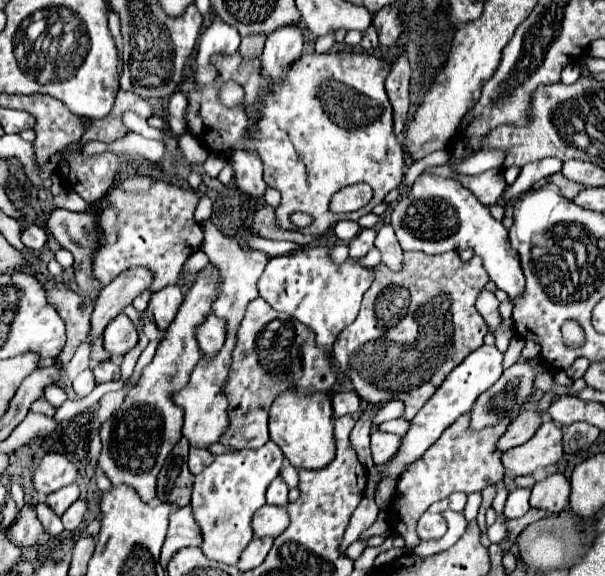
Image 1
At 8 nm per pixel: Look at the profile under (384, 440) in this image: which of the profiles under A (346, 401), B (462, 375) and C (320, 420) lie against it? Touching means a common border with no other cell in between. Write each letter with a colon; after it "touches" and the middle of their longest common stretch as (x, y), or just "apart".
A: apart
B: touches (398, 448)
C: apart

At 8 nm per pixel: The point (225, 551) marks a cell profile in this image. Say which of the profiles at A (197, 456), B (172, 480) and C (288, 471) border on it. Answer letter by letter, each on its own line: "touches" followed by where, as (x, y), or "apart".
A: touches (206, 466)
B: touches (192, 489)
C: touches (280, 468)

